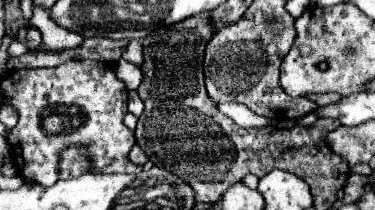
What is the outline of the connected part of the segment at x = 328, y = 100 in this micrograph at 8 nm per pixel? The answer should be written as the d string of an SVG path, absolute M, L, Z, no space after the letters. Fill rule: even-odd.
M337 93L308 94L306 97L318 106L332 104L332 102L338 102L338 100L340 100L340 94Z

